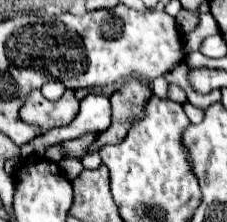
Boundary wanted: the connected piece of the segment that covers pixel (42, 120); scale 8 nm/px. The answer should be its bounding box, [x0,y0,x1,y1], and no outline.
[20,89,80,133]

